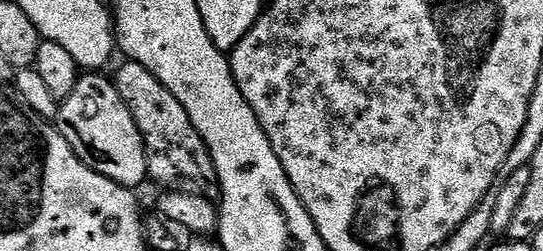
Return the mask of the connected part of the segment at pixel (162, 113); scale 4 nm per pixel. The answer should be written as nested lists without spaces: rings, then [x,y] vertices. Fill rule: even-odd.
[[[129,60],[123,61],[123,63],[123,66],[118,70],[118,75],[113,75],[112,81],[114,87],[120,92],[120,96],[126,101],[126,107],[132,112],[132,116],[136,120],[136,128],[140,128],[140,136],[144,140],[144,148],[146,149],[146,172],[149,181],[151,183],[153,181],[159,182],[162,188],[181,186],[206,188],[202,186],[208,185],[209,182],[211,184],[217,183],[218,174],[214,170],[214,161],[210,150],[200,136],[200,132],[196,132],[184,104],[180,104],[180,100],[160,80],[156,80],[156,76],[152,76],[152,72],[148,72],[148,68],[144,68],[144,64]]]

